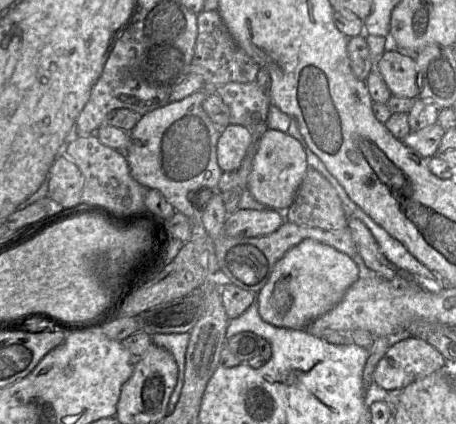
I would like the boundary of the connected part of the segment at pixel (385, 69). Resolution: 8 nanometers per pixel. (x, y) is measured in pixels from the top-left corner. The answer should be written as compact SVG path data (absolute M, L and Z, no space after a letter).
M387 50L376 65L392 95L417 99L419 96L419 72L416 54L400 50Z

